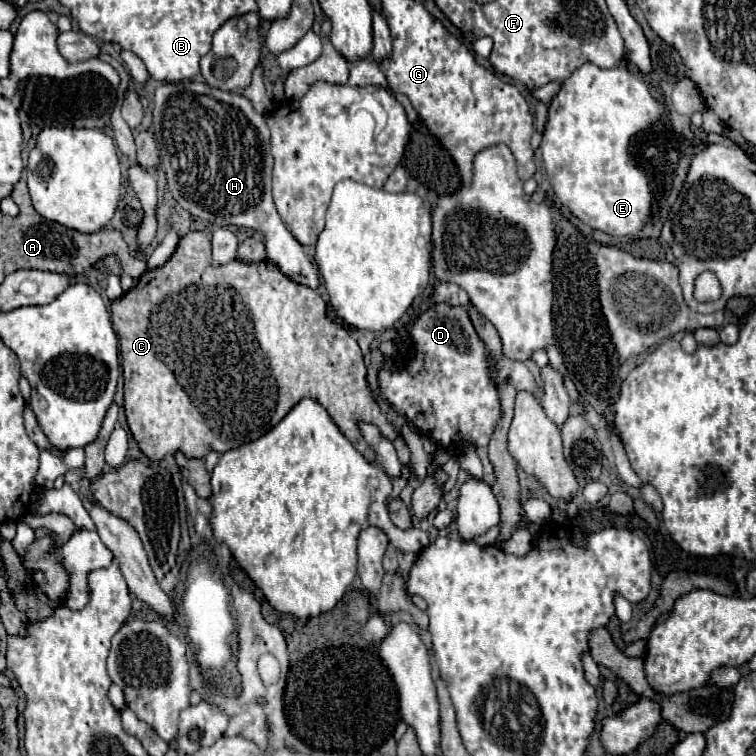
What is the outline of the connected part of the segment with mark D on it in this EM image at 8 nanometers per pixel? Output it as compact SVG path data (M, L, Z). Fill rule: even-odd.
M431 305L411 331L417 355L407 367L395 373L381 369L379 385L383 397L395 411L415 421L417 427L437 443L453 447L459 453L461 443L487 445L501 415L495 381L489 379L485 347L479 341L471 319L463 307Z

